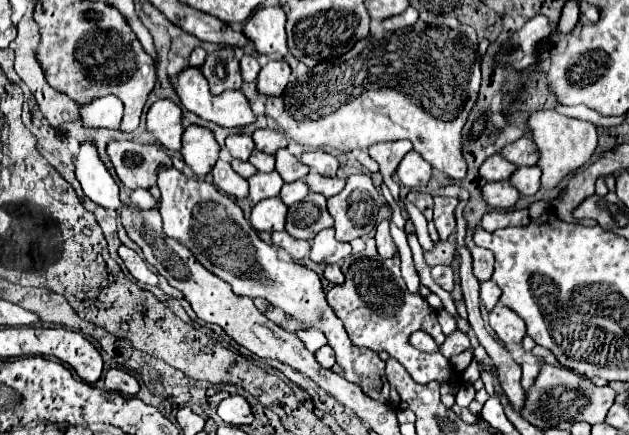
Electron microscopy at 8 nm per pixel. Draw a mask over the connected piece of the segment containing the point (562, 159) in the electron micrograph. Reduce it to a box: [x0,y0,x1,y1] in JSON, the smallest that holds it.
[530,110,596,188]

